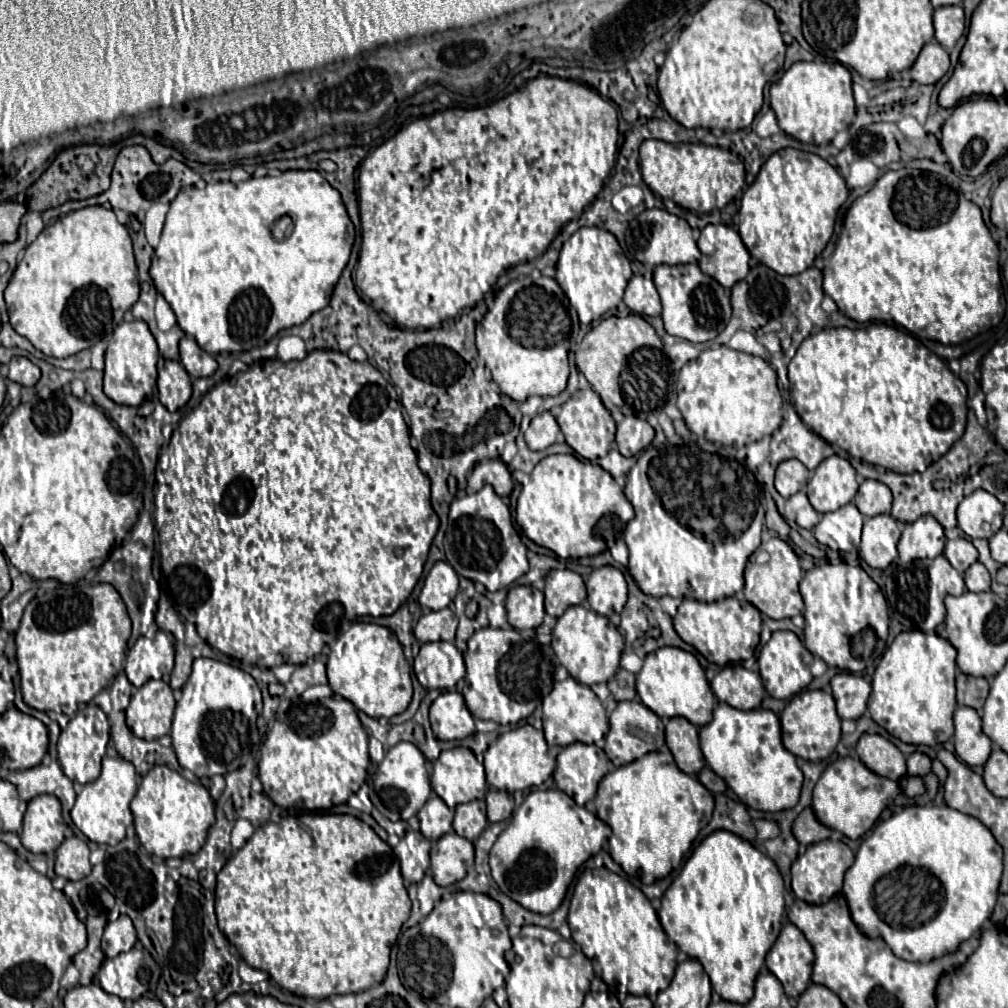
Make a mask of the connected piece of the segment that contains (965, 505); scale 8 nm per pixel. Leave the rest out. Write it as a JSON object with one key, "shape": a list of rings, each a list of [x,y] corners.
{"shape":[[[974,490],[968,494],[958,510],[958,528],[962,528],[970,538],[990,538],[1002,528],[1004,504],[986,490]]]}

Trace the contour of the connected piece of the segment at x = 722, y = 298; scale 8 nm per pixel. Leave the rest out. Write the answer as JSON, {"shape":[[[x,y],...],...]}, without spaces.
{"shape":[[[660,264],[654,268],[654,284],[662,300],[662,320],[668,334],[690,342],[708,342],[726,328],[732,316],[730,290],[722,288],[712,276],[702,274],[698,264]]]}

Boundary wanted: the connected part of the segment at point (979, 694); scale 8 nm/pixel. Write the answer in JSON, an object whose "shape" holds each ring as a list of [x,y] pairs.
{"shape":[[[962,672],[956,674],[956,700],[960,706],[970,706],[970,708],[982,712],[986,696],[988,696],[986,678],[974,678],[974,676],[966,676]]]}

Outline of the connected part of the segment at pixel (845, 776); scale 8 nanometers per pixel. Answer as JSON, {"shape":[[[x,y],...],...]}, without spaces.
{"shape":[[[842,758],[832,762],[820,776],[820,780],[814,786],[814,798],[812,808],[814,814],[822,824],[826,824],[832,830],[842,832],[844,836],[856,840],[862,834],[866,834],[882,810],[900,794],[900,786],[894,780],[886,780],[874,772],[870,772],[860,760],[854,758]]]}

